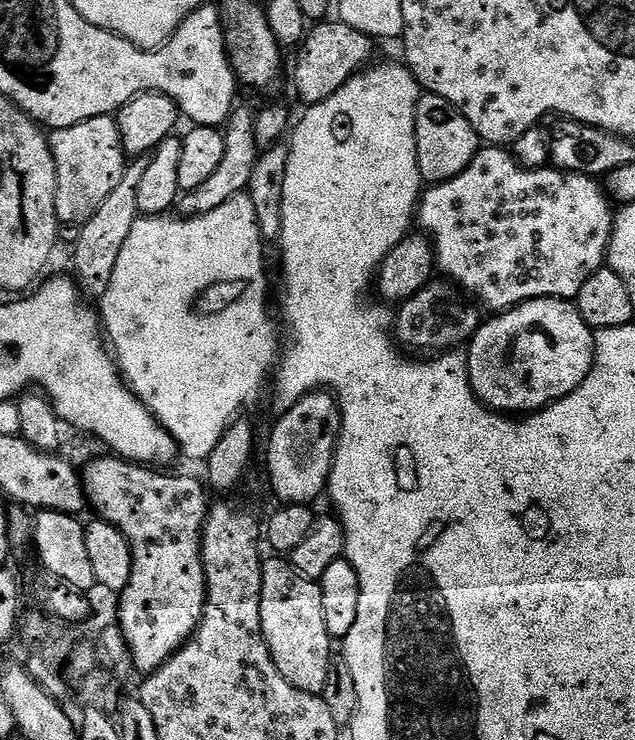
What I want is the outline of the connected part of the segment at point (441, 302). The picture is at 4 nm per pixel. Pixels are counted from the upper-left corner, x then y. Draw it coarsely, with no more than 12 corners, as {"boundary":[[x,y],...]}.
{"boundary":[[455,283],[399,305],[394,340],[416,354],[467,345],[481,309]]}

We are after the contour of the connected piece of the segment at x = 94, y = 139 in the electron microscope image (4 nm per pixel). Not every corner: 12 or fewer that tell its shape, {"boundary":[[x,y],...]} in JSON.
{"boundary":[[112,116],[51,133],[56,218],[85,224],[126,167]]}

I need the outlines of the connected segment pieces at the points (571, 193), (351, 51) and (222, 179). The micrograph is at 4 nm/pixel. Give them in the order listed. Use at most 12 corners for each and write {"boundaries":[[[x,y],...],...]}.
{"boundaries":[[[481,147],[421,195],[437,269],[493,313],[605,267],[599,179]],[[316,22],[295,53],[292,88],[321,104],[365,67],[372,37]],[[237,107],[222,128],[218,170],[181,195],[181,217],[210,214],[247,193],[258,159],[256,112]]]}

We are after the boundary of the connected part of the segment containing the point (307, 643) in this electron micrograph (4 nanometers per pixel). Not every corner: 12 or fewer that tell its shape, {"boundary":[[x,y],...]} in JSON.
{"boundary":[[262,563],[262,634],[274,666],[323,693],[334,659],[319,583]]}

